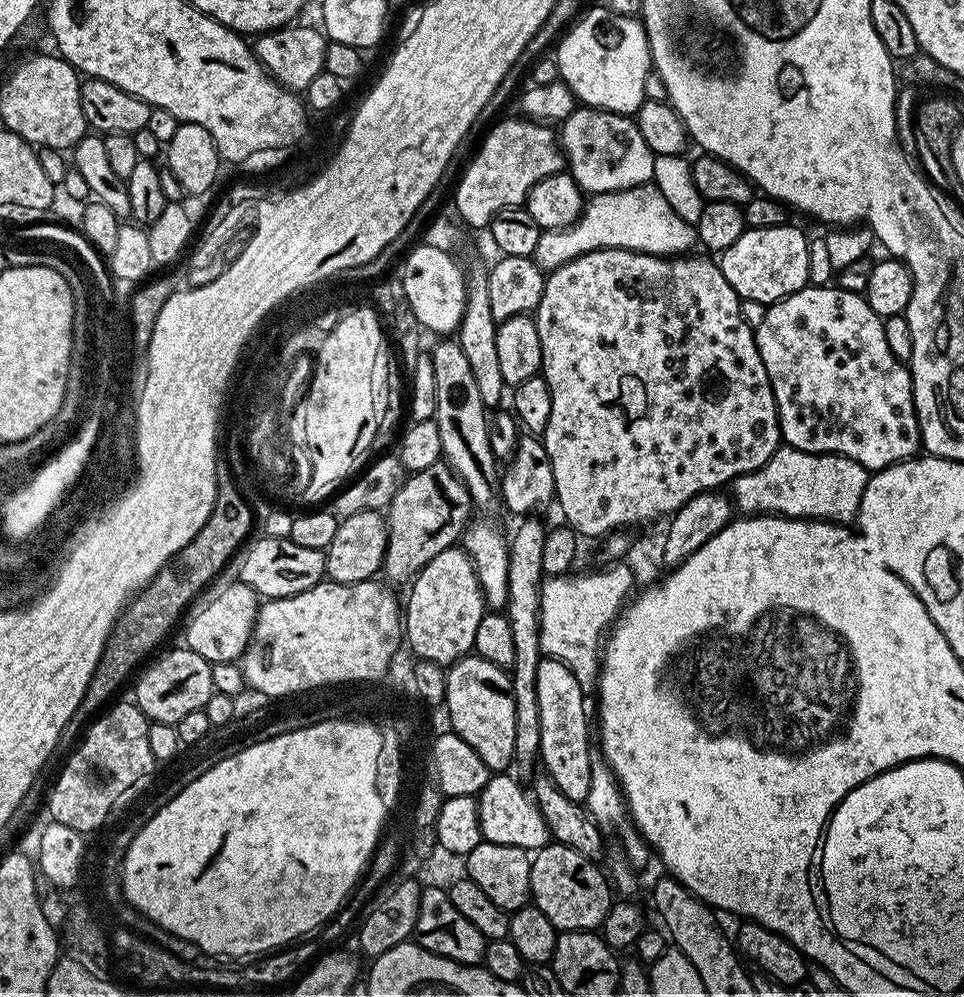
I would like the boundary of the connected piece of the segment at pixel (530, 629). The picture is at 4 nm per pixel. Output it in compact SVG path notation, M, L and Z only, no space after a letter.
M536 518L519 521L516 533L510 536L508 545L509 578L506 615L510 630L514 630L514 666L510 670L514 694L514 760L524 768L537 767L542 742L542 725L538 722L538 666L540 651L540 586L545 579L542 570L542 546L546 527Z

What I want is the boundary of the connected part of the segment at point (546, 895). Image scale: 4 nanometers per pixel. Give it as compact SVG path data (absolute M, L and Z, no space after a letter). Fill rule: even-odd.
M549 842L532 856L532 900L534 901L535 907L540 908L542 910L542 914L546 914L546 918L550 918L550 922L554 922L554 926L557 930L563 930L566 932L582 932L585 930L596 930L603 925L604 915L606 915L609 908L612 907L614 903L614 896L610 891L609 877L605 875L605 873L603 876L596 867L597 865L593 863L593 861L586 859L583 854L581 854L578 850L574 850L569 844Z

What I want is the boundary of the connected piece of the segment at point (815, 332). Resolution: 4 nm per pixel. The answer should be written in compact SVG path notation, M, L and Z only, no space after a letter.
M809 286L801 292L790 294L786 298L777 300L763 309L764 317L760 325L755 325L756 345L758 354L762 354L762 366L766 366L766 374L772 383L772 393L776 399L776 416L780 419L780 434L783 443L790 448L797 448L803 452L823 452L834 456L845 456L858 462L869 473L881 472L901 460L911 460L921 451L920 427L916 417L916 407L912 397L912 373L909 365L902 360L896 360L890 354L890 345L886 342L884 320L874 310L870 310L868 301L858 292L847 292L838 286L832 288L815 288Z

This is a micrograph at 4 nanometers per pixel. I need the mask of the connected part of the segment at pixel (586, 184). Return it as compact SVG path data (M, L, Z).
M577 106L558 128L566 172L584 194L620 192L647 184L654 174L656 156L646 146L642 130L631 115L601 108Z

